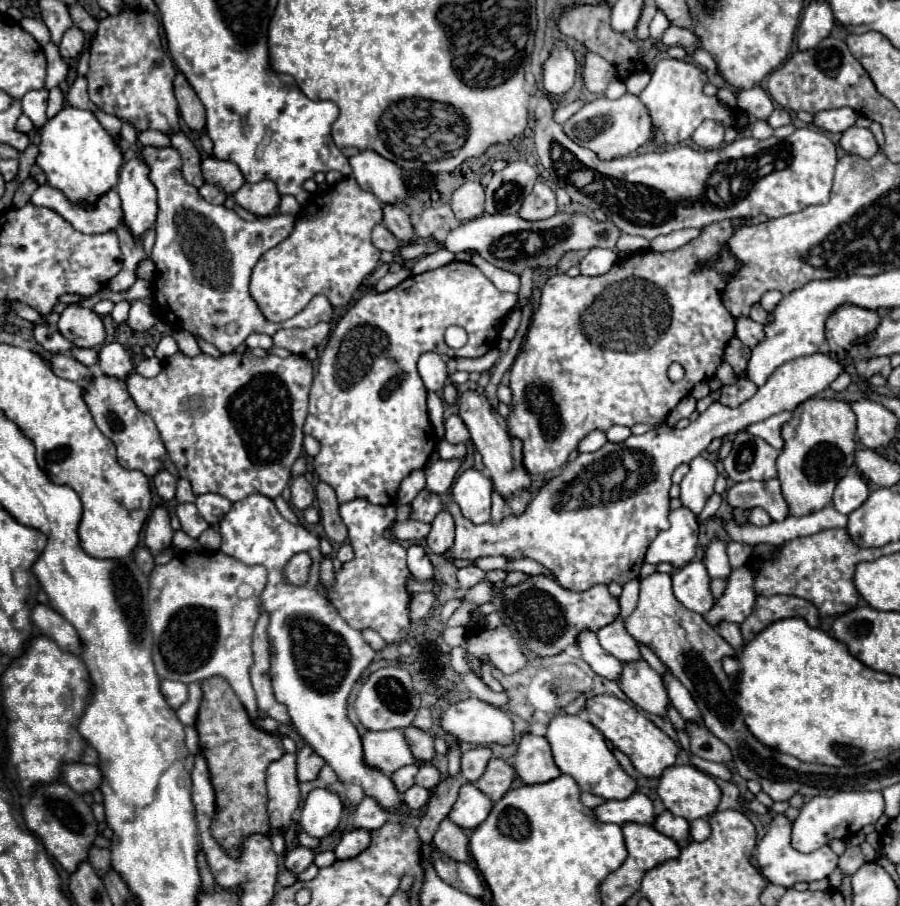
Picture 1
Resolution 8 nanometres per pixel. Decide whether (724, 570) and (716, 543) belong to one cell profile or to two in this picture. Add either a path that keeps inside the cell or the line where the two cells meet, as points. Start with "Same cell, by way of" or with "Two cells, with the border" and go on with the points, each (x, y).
Same cell, by way of (720, 557)

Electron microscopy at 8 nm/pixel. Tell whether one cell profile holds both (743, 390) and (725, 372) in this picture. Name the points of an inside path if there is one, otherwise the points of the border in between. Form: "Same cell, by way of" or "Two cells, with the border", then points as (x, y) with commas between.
Two cells, with the border (721, 386), (733, 385), (734, 383), (738, 382), (739, 378)

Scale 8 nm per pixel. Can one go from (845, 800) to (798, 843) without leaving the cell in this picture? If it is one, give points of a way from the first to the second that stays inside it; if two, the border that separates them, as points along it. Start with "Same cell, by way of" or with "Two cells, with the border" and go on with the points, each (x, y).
Same cell, by way of (823, 821)

